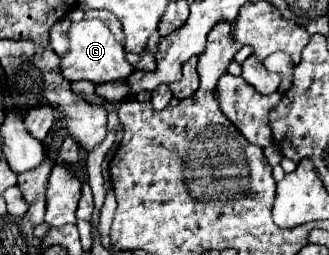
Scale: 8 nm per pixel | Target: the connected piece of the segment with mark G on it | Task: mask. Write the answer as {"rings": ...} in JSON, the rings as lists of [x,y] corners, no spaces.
{"rings":[[[80,20],[72,22],[68,28],[68,50],[60,58],[60,72],[68,82],[78,80],[90,80],[94,84],[110,82],[110,80],[122,80],[132,74],[132,66],[124,58],[124,48],[114,40],[114,34],[102,20]]]}

